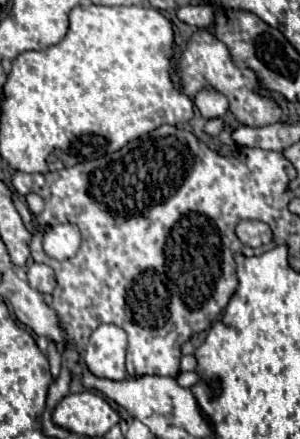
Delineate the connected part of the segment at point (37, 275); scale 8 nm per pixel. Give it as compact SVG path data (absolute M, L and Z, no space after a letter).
M29 263L27 267L27 283L39 293L51 293L55 289L53 269L43 263Z

